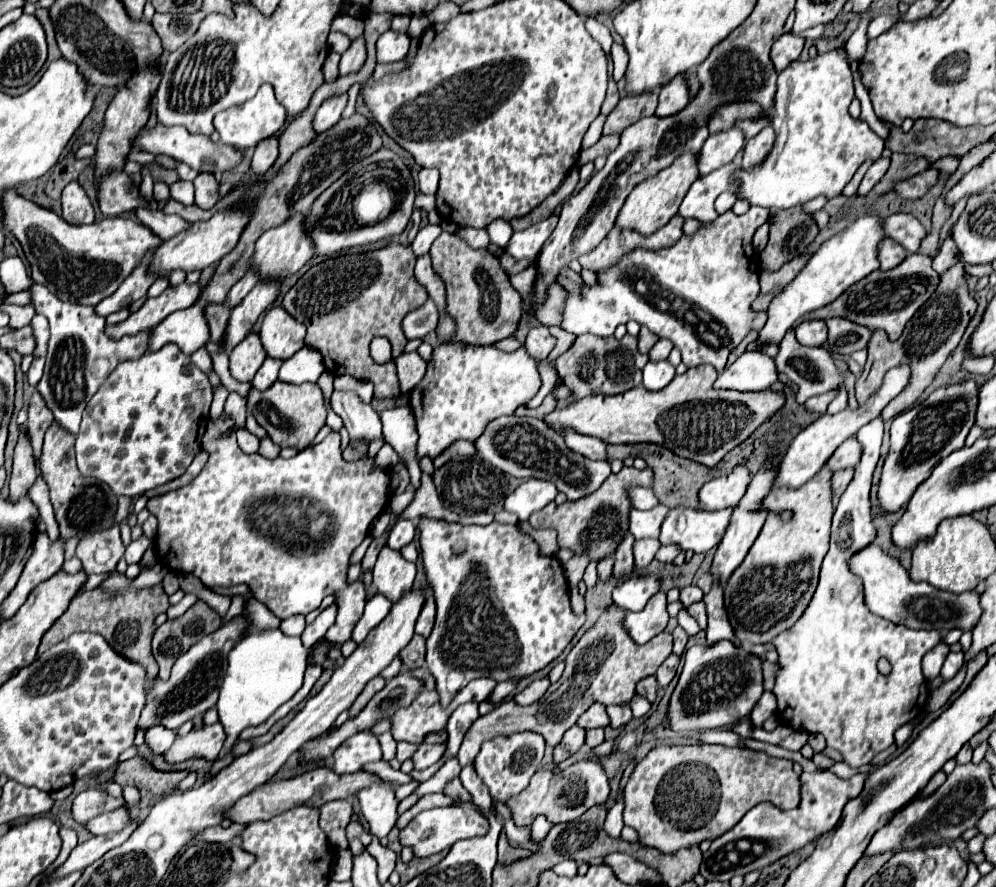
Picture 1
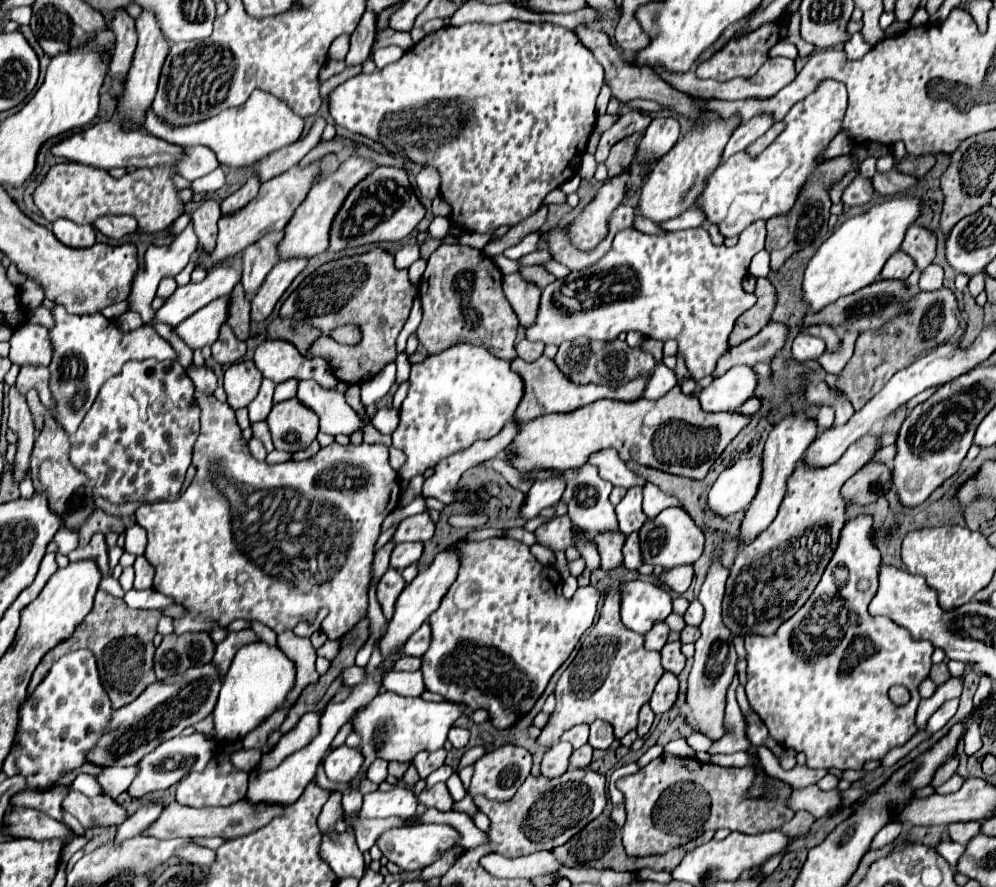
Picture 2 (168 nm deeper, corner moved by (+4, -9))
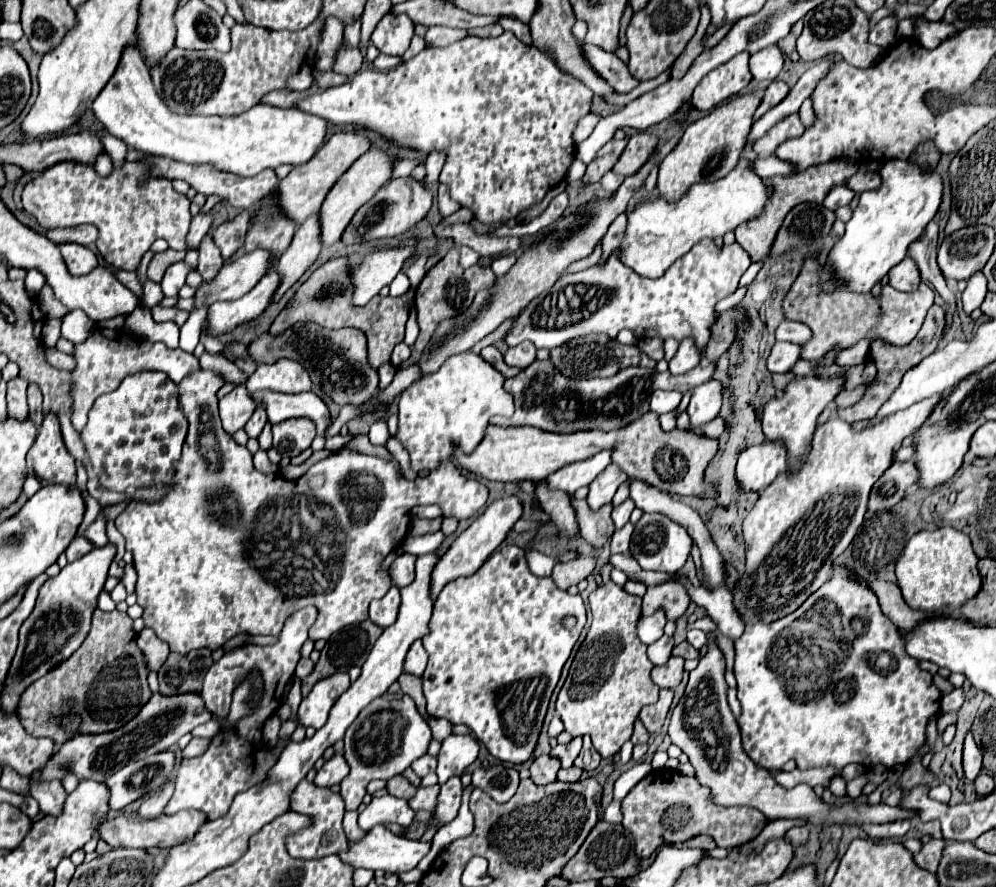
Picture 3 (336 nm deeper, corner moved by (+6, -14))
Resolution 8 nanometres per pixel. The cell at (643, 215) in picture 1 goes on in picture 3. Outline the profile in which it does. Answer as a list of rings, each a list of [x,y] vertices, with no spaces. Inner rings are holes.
[[[750,92],[732,98],[730,102],[710,110],[706,116],[698,118],[696,122],[688,124],[682,140],[676,148],[664,158],[658,172],[658,186],[656,190],[664,198],[680,198],[692,184],[696,182],[714,182],[724,178],[730,170],[736,168],[740,154],[748,142],[748,134],[752,128],[752,116],[760,106],[762,94]]]

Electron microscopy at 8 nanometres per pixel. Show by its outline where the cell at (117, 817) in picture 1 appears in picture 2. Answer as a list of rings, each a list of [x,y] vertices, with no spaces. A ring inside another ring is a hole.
[[[14,807],[12,815],[6,819],[6,833],[14,837],[32,837],[32,839],[60,839],[78,837],[66,823],[54,821],[44,813],[26,807]]]

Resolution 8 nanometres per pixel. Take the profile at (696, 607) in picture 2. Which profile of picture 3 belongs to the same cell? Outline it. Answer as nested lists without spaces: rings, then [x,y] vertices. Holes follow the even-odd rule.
[[[696,628],[688,630],[688,642],[690,642],[698,652],[700,652],[700,656],[704,656],[704,654],[706,654],[708,638],[706,638],[706,634],[704,634],[702,630],[696,630]]]

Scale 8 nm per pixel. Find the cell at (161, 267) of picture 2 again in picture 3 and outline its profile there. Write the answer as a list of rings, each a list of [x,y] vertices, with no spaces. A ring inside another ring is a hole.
[[[200,212],[198,216],[192,218],[192,226],[190,226],[190,234],[188,234],[190,246],[198,246],[198,242],[208,234],[212,220],[214,220],[214,216],[210,212]]]

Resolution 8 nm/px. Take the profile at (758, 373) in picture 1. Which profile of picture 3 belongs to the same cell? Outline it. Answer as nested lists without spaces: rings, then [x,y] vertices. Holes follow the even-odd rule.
[[[716,380],[704,382],[698,386],[688,404],[688,418],[692,428],[702,428],[710,420],[714,420],[722,406],[722,384]]]

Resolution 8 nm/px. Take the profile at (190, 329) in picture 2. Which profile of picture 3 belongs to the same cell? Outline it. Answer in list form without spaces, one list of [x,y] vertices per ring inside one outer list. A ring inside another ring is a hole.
[[[276,270],[268,272],[248,294],[230,302],[214,302],[208,312],[212,336],[220,336],[224,332],[232,332],[238,324],[250,322],[264,314],[280,286],[280,274]]]

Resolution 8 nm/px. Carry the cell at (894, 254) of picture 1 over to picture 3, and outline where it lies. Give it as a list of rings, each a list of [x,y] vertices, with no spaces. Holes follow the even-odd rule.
[[[910,256],[904,258],[888,276],[890,276],[890,286],[900,292],[914,292],[922,282],[918,266]]]

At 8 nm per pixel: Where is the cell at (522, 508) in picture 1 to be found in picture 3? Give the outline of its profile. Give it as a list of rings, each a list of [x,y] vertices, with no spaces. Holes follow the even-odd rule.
[[[602,450],[586,460],[562,466],[560,470],[548,476],[548,488],[574,494],[578,488],[588,486],[610,462],[612,462],[612,450]]]

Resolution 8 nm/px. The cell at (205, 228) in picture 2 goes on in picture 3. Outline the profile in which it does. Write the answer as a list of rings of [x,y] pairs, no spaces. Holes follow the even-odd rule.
[[[208,236],[206,240],[202,240],[202,244],[200,244],[200,260],[198,260],[198,272],[200,272],[200,276],[202,276],[202,282],[210,282],[210,280],[214,280],[214,276],[218,274],[218,270],[222,268],[222,264],[224,264],[224,260],[222,260],[222,254],[220,254],[220,250],[214,246],[214,242],[212,242],[212,238]]]

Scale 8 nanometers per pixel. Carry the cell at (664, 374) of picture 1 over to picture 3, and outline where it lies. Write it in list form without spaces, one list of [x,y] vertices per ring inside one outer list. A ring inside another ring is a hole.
[[[656,390],[652,394],[652,402],[650,402],[650,410],[656,412],[656,414],[666,414],[666,412],[672,412],[678,408],[682,400],[682,392],[676,392],[676,390]]]

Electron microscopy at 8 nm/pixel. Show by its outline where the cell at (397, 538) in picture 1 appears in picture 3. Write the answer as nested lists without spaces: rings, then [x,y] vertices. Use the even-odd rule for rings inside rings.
[[[402,554],[392,562],[390,576],[392,576],[394,586],[404,588],[414,580],[414,562],[416,562],[416,556],[412,554]]]

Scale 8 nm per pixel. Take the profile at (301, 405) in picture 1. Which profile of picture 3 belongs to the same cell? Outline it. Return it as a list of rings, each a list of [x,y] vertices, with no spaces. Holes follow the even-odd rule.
[[[290,418],[286,422],[280,422],[278,426],[272,426],[274,434],[274,448],[282,456],[298,456],[306,448],[310,448],[314,436],[316,436],[316,426],[310,422],[310,418]]]

